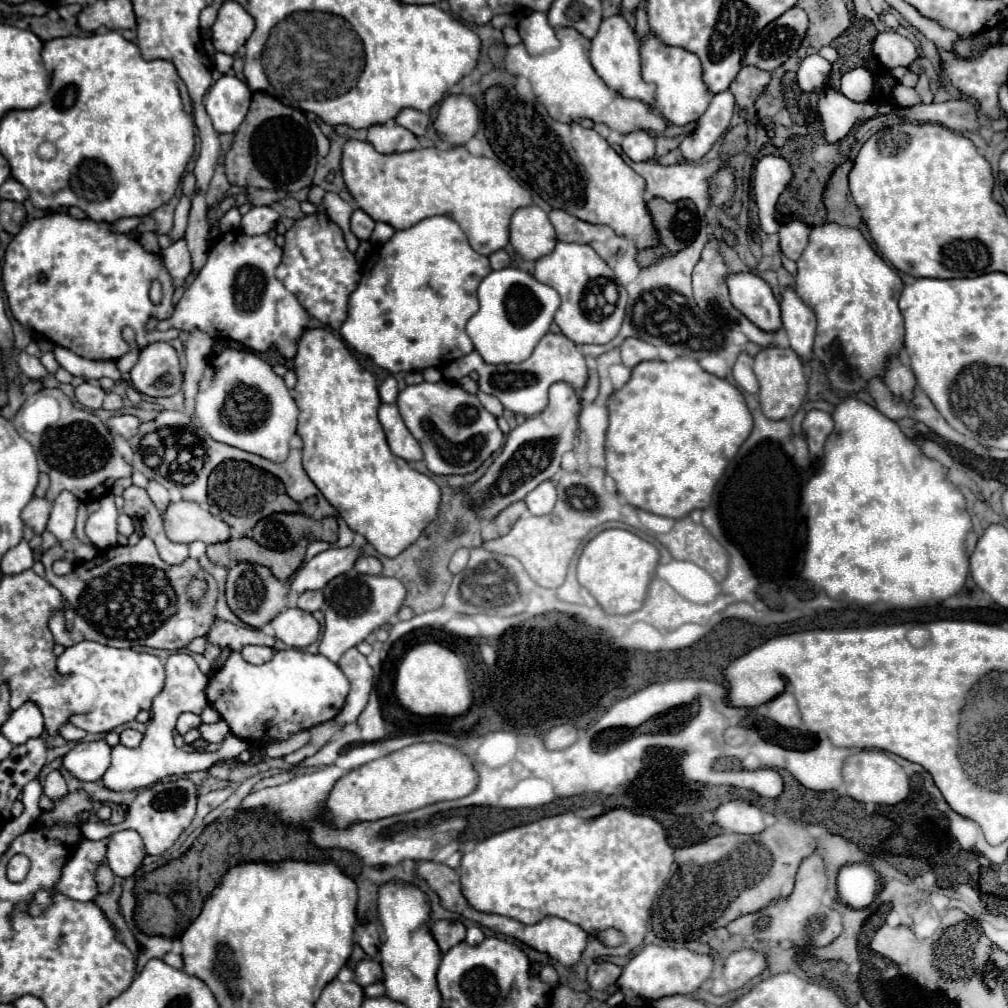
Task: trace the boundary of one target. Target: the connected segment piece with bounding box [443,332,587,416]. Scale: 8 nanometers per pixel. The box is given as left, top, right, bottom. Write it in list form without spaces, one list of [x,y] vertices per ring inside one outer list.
[[[551,332],[541,338],[541,342],[533,350],[533,354],[521,364],[491,366],[491,364],[485,364],[483,358],[473,350],[471,354],[461,356],[459,360],[445,366],[443,376],[447,380],[459,380],[459,376],[467,376],[473,370],[479,374],[479,388],[483,392],[497,396],[507,410],[511,410],[515,414],[523,414],[523,416],[535,416],[535,414],[543,412],[543,408],[547,406],[547,390],[551,384],[571,382],[577,390],[583,390],[585,382],[587,382],[585,358],[579,352],[579,348],[575,346],[575,342],[571,342],[563,334],[551,334]]]

